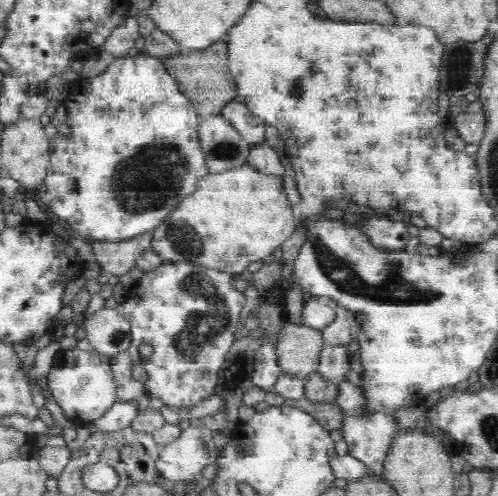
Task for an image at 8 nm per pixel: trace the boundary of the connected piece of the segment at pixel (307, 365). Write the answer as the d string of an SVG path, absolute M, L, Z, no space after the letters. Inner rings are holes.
M286 320L274 332L276 362L284 375L304 378L316 373L323 347L319 330Z

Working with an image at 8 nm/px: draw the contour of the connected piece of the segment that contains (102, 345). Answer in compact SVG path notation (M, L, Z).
M104 307L87 315L82 325L93 349L104 356L114 358L131 345L131 324L122 311Z

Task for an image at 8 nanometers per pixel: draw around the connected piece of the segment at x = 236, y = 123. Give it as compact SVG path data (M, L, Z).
M232 101L222 110L223 118L230 121L232 126L242 135L249 145L259 145L265 142L266 125L256 114L250 112L244 103Z

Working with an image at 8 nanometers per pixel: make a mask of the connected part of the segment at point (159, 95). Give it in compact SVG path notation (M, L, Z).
M140 51L136 56L118 57L109 64L102 74L96 77L80 77L70 81L68 97L62 102L62 106L67 111L66 125L72 129L71 137L64 137L58 131L49 140L50 160L47 173L40 187L36 189L36 194L40 196L40 202L43 206L46 204L52 214L56 214L56 216L66 220L84 238L89 237L93 241L120 242L138 237L142 233L151 232L172 212L176 204L180 204L184 198L198 188L201 178L209 174L206 166L206 155L202 150L199 139L199 128L203 120L198 115L191 100L181 90L177 80L167 71L167 66L164 64L163 59L158 56L152 56Z

